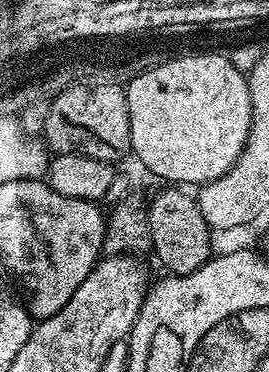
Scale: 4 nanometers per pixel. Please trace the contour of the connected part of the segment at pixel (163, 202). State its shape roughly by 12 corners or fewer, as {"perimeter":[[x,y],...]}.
{"perimeter":[[170,185],[146,207],[149,246],[172,275],[212,257],[193,194]]}

